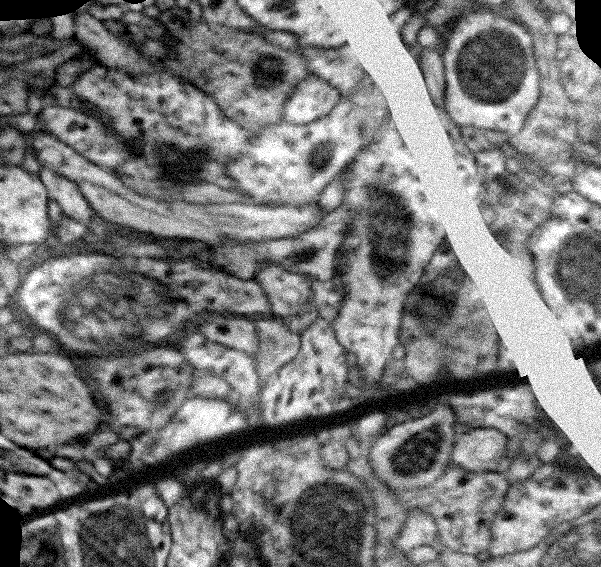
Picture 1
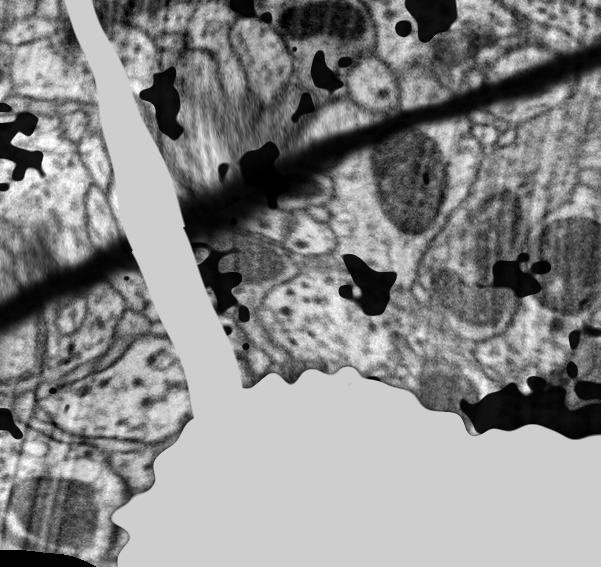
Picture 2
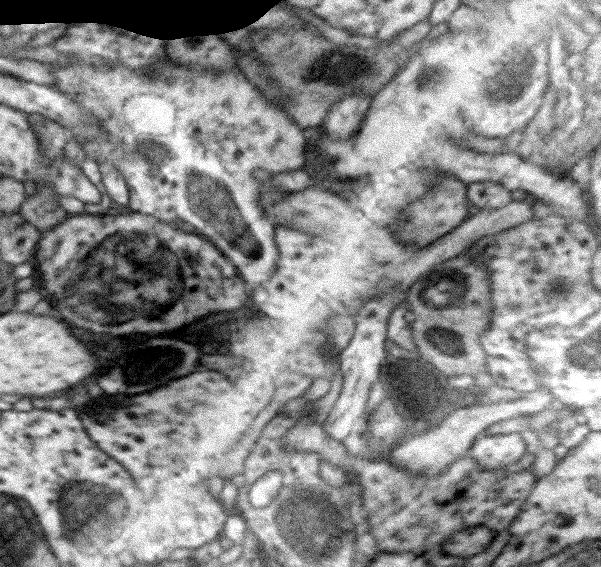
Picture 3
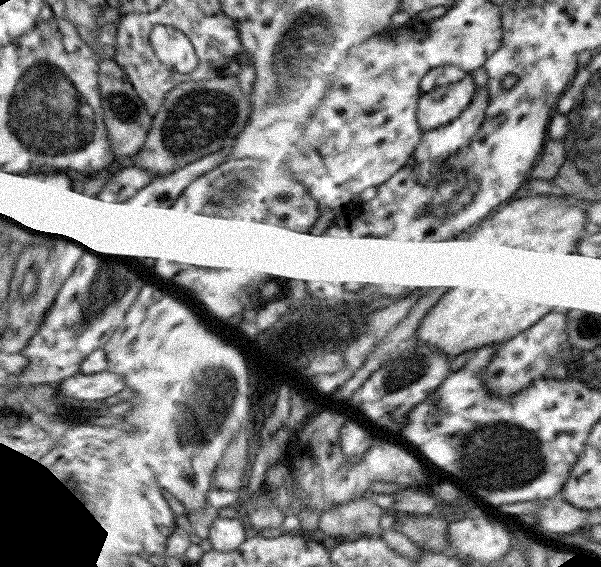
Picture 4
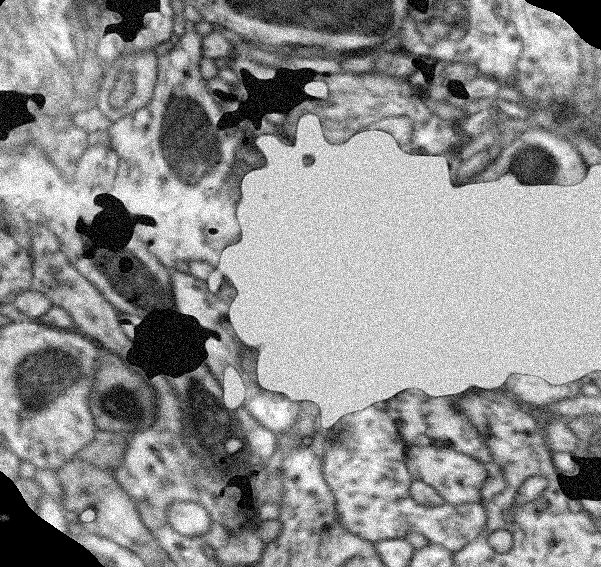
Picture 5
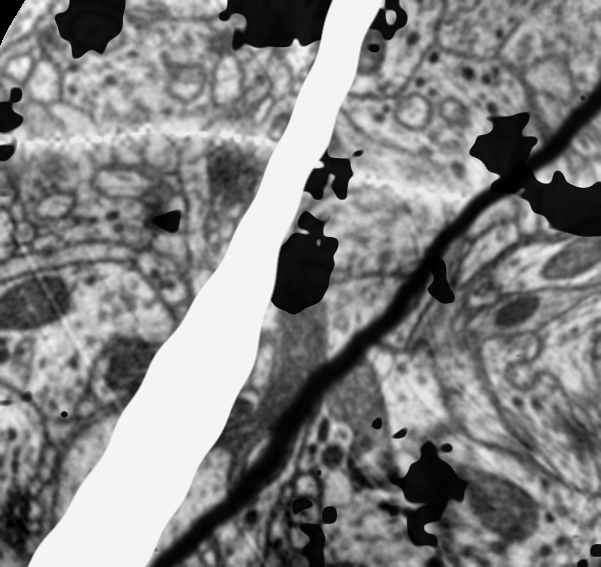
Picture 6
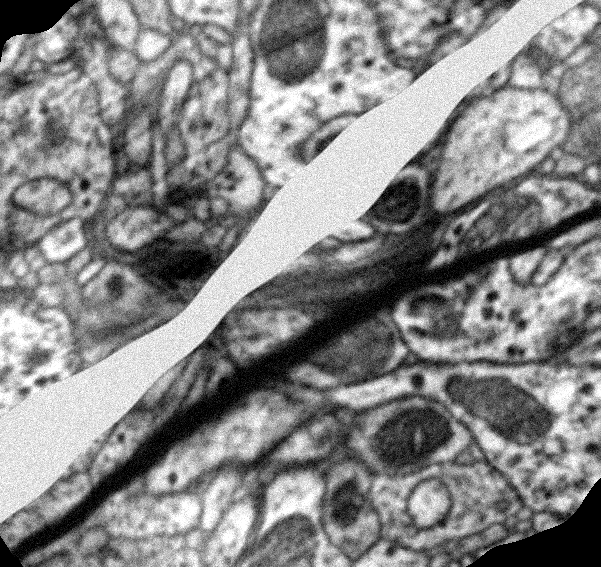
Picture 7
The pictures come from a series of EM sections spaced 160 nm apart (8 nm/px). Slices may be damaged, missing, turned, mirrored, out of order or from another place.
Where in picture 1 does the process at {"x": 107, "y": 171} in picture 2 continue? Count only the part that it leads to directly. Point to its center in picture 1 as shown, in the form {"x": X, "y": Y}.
{"x": 62, "y": 191}

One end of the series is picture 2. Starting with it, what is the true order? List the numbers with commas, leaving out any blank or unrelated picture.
2, 1, 3, 6, 7, 4, 5

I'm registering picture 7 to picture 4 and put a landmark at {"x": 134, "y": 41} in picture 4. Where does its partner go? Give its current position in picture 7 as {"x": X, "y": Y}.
{"x": 402, "y": 536}

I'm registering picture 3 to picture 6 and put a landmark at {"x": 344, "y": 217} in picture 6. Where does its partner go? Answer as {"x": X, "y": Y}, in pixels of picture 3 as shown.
{"x": 370, "y": 298}

